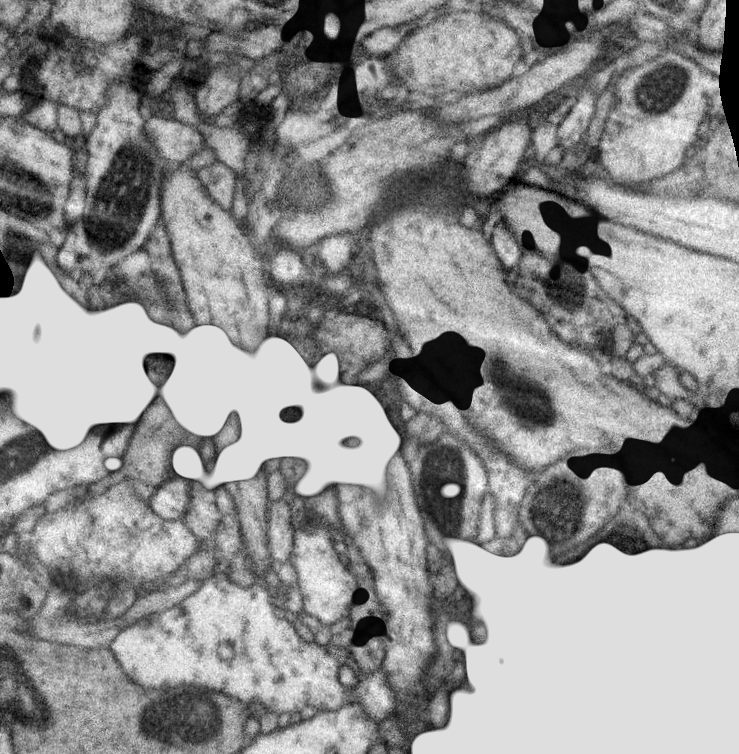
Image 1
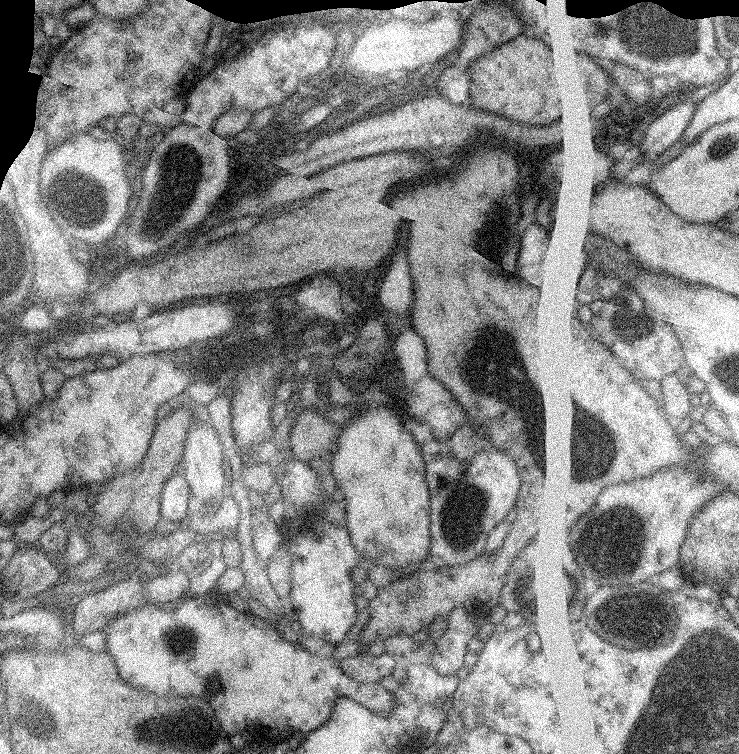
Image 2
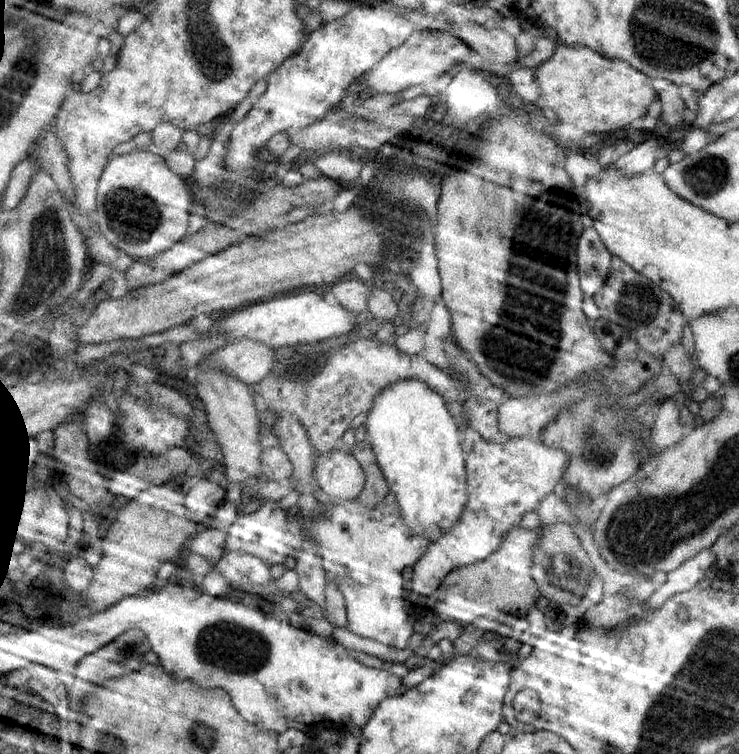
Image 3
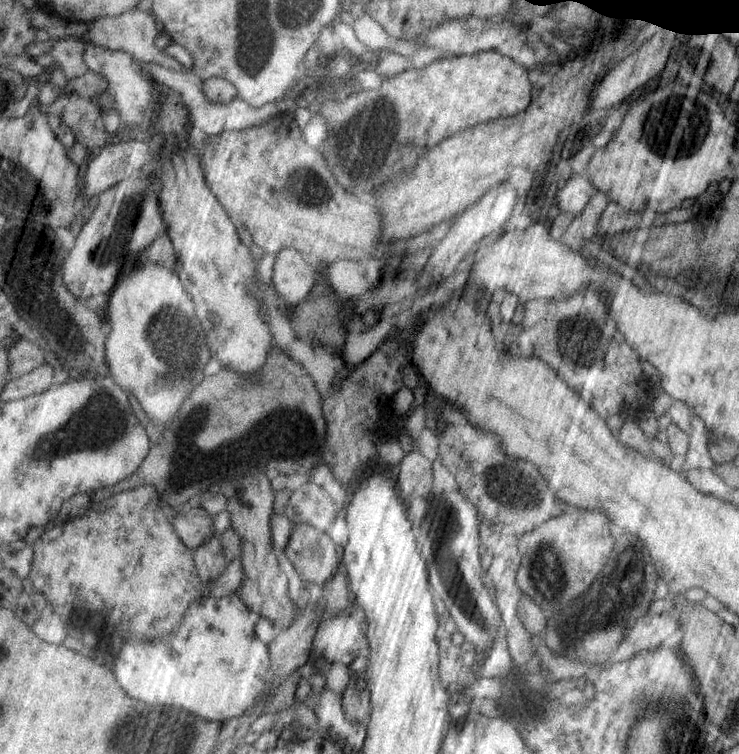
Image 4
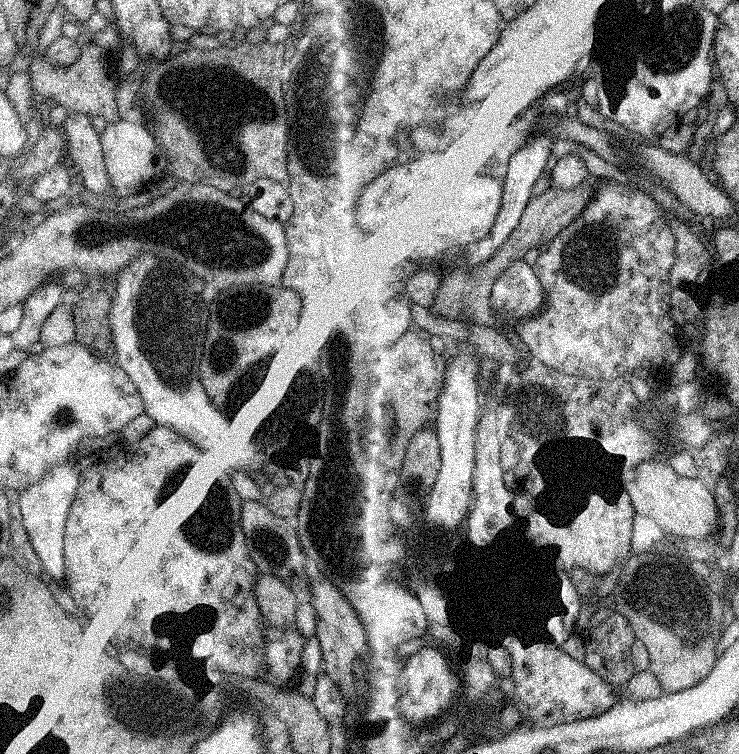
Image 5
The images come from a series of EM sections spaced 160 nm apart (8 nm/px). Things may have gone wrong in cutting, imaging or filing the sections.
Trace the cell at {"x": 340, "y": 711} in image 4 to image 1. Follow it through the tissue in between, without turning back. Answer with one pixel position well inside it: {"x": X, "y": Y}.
{"x": 226, "y": 637}

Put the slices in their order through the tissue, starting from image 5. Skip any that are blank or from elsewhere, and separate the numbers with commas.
5, 4, 1, 2, 3

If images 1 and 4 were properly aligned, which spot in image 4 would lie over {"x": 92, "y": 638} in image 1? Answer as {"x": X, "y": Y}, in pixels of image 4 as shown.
{"x": 83, "y": 651}

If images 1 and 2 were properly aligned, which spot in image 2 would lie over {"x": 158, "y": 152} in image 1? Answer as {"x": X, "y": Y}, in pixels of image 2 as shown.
{"x": 207, "y": 162}

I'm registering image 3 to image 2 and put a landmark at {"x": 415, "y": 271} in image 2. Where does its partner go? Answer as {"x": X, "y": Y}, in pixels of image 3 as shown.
{"x": 453, "y": 273}

